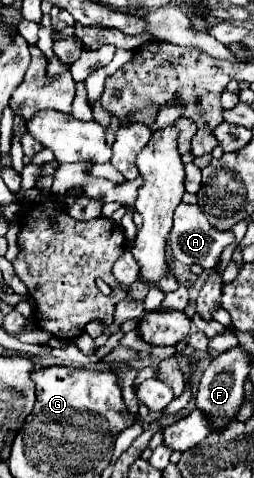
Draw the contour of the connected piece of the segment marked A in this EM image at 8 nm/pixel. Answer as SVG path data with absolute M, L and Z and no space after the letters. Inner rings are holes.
M180 204L174 212L174 226L172 226L172 232L170 232L170 238L168 238L168 248L172 252L172 256L182 262L182 264L200 264L202 268L210 270L216 266L222 250L236 242L234 234L230 230L226 232L220 232L216 230L214 226L210 226L208 218L204 216L202 208L200 206L190 206L190 204Z

